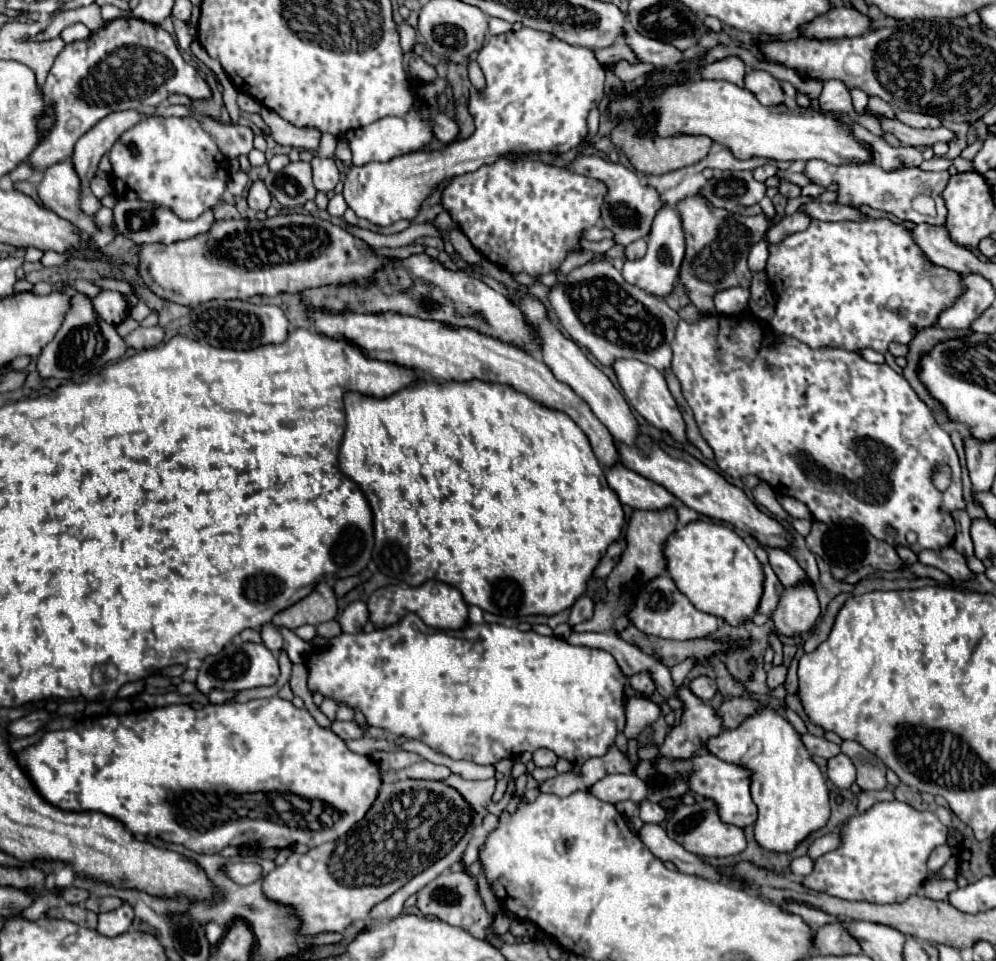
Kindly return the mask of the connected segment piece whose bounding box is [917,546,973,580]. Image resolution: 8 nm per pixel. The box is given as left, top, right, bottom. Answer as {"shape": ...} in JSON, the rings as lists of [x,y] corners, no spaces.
{"shape":[[[953,546],[941,548],[941,550],[921,550],[919,562],[927,566],[935,566],[953,580],[969,580],[973,578],[973,572],[965,564],[965,556],[959,554]]]}

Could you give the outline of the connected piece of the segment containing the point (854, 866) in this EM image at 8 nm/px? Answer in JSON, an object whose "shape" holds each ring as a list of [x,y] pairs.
{"shape":[[[893,800],[893,802],[877,802],[869,810],[851,816],[847,822],[839,826],[841,844],[839,848],[819,856],[815,860],[813,872],[803,878],[803,886],[825,892],[829,896],[837,896],[843,900],[865,900],[875,904],[895,904],[903,902],[913,894],[921,894],[921,888],[925,880],[929,878],[927,858],[933,848],[947,842],[947,828],[939,822],[939,818],[933,812],[919,812],[911,808],[905,802]]]}

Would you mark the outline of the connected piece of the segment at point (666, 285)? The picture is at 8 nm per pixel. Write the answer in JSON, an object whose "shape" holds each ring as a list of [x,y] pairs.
{"shape":[[[663,204],[663,208],[657,210],[655,220],[651,224],[651,232],[647,236],[647,254],[641,260],[635,262],[625,262],[623,266],[623,278],[649,292],[655,296],[667,296],[671,292],[671,288],[677,284],[677,272],[681,266],[685,254],[685,234],[683,234],[683,224],[681,224],[681,216],[677,206],[671,204]]]}

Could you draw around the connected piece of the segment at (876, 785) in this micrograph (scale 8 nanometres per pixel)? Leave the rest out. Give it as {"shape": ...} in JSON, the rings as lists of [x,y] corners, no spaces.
{"shape":[[[853,740],[841,742],[841,752],[855,764],[857,768],[857,786],[861,790],[883,790],[885,780],[885,764],[877,756],[873,756],[869,750],[865,750],[861,744]]]}

